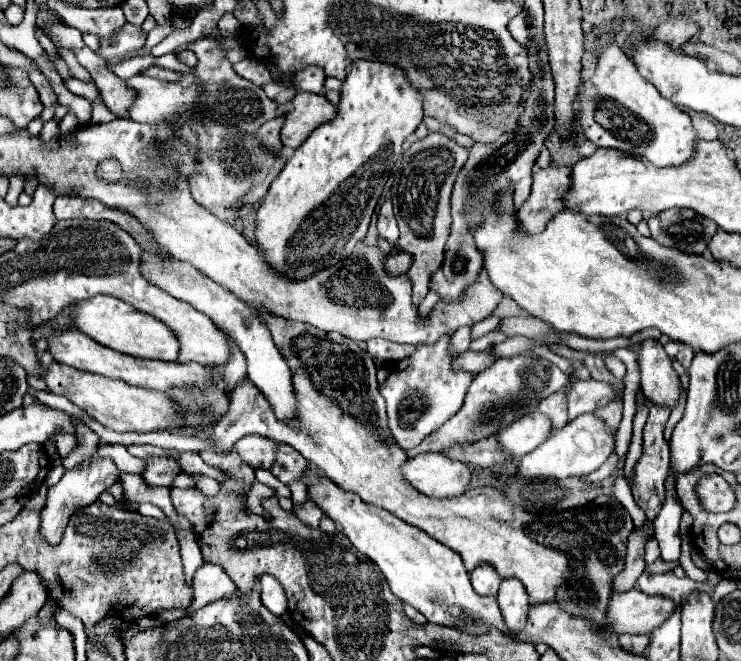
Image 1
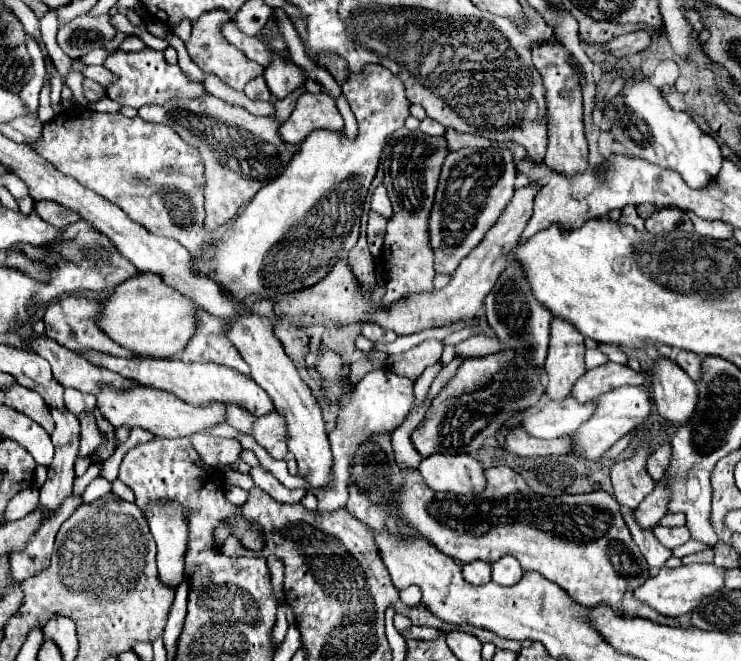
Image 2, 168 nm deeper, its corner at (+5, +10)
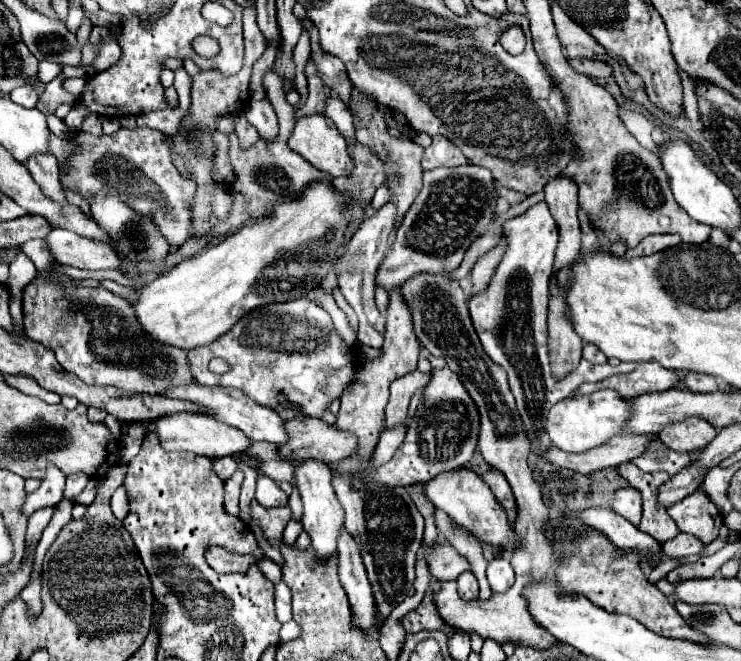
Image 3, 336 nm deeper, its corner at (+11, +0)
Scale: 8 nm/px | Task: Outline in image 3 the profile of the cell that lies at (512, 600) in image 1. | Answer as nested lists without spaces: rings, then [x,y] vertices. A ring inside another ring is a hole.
[[[506,558],[488,562],[488,582],[492,592],[506,592],[514,584],[514,570]]]

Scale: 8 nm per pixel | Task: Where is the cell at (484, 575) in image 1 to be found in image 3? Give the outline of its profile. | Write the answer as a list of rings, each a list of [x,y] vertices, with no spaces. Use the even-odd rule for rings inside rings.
[[[464,572],[458,576],[458,594],[462,600],[476,600],[478,598],[478,580],[472,572]]]

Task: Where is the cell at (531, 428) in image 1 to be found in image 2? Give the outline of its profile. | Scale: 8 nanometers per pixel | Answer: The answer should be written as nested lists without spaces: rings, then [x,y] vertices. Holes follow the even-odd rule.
[[[566,398],[562,402],[548,402],[540,410],[528,410],[522,418],[520,428],[534,438],[562,438],[572,434],[590,414],[594,412],[594,402],[574,402]]]

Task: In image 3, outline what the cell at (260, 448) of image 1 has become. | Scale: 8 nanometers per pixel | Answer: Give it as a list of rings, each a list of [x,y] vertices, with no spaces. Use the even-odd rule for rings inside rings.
[[[296,418],[286,422],[288,444],[278,446],[284,460],[320,458],[324,462],[338,462],[356,454],[358,438],[352,432],[338,430],[318,418]]]

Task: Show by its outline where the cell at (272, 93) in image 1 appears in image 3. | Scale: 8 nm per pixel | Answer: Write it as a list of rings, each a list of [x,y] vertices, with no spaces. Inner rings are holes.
[[[244,114],[234,116],[234,122],[236,122],[236,136],[240,136],[240,148],[250,148],[250,146],[254,146],[256,140],[258,140],[256,128],[252,128],[252,126],[244,120]]]

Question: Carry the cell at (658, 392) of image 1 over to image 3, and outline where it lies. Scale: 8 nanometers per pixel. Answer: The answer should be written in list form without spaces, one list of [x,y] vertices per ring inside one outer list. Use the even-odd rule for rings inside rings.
[[[688,418],[682,424],[674,424],[666,430],[662,430],[658,436],[664,446],[676,452],[696,452],[706,448],[714,438],[718,430],[712,428],[706,420],[700,418]]]

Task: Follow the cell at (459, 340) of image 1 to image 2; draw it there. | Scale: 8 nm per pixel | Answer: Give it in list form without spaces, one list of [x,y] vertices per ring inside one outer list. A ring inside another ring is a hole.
[[[424,340],[422,344],[406,350],[404,354],[390,356],[390,370],[394,370],[400,376],[418,378],[426,366],[440,360],[444,350],[444,344],[440,340]]]

